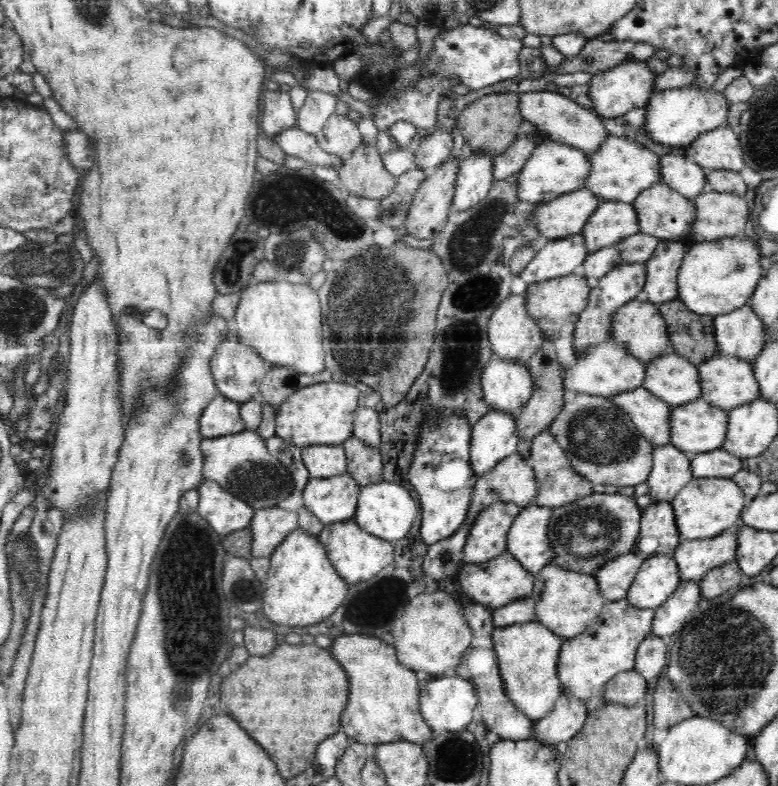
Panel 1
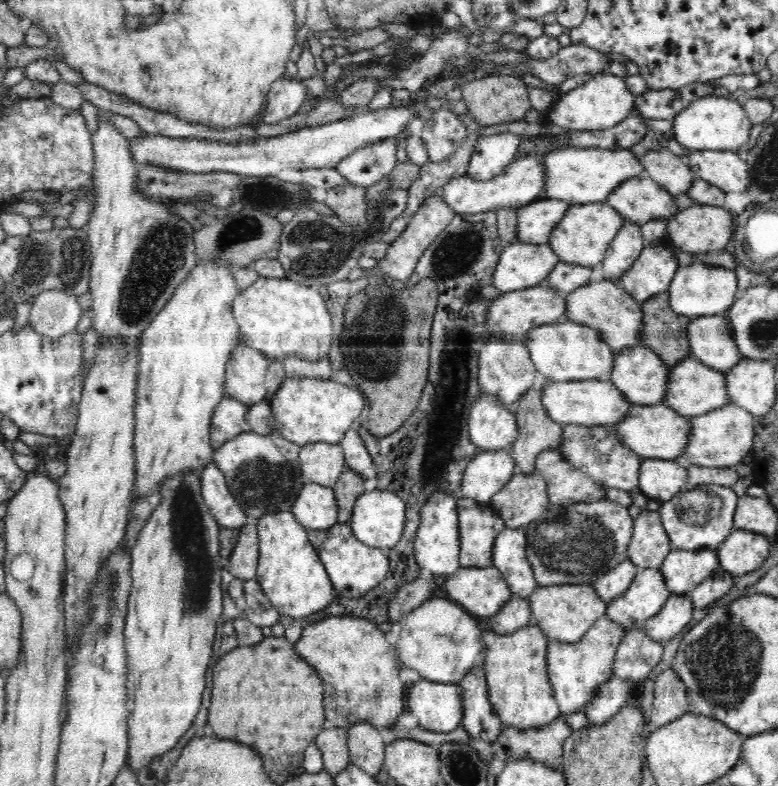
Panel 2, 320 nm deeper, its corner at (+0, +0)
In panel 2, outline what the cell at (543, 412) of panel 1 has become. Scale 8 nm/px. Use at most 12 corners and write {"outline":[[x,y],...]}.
{"outline":[[528,390],[513,408],[518,437],[510,447],[517,471],[535,472],[544,450],[559,450],[562,423]]}

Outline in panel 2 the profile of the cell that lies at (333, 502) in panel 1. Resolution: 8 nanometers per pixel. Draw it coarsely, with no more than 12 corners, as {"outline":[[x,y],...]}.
{"outline":[[306,481],[291,511],[307,529],[338,516],[334,490]]}

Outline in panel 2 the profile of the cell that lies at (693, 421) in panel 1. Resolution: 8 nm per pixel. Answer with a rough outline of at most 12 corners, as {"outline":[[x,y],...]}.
{"outline":[[661,403],[632,405],[611,428],[644,460],[672,460],[690,417]]}

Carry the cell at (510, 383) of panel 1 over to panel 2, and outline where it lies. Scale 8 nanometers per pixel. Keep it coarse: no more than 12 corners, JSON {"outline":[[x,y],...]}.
{"outline":[[480,396],[469,414],[479,451],[509,450],[519,434],[514,410]]}

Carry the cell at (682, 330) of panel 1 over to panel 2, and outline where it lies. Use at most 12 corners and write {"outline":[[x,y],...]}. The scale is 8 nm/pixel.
{"outline":[[668,291],[644,301],[640,342],[670,368],[690,358],[691,318]]}

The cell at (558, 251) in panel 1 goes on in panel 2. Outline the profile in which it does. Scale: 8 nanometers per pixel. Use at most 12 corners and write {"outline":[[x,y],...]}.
{"outline":[[548,243],[503,248],[502,293],[545,284],[559,262]]}

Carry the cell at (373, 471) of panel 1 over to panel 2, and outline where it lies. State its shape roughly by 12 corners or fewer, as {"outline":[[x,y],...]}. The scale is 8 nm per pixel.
{"outline":[[345,469],[333,486],[337,523],[348,523],[364,480]]}

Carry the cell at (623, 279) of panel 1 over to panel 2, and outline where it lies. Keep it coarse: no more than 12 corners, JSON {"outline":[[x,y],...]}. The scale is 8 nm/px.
{"outline":[[626,220],[602,261],[618,281],[646,246],[640,225]]}

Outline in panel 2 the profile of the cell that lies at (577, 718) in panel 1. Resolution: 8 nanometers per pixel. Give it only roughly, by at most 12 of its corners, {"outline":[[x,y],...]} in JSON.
{"outline":[[562,716],[540,728],[504,726],[490,742],[505,763],[527,758],[560,768],[572,728]]}

